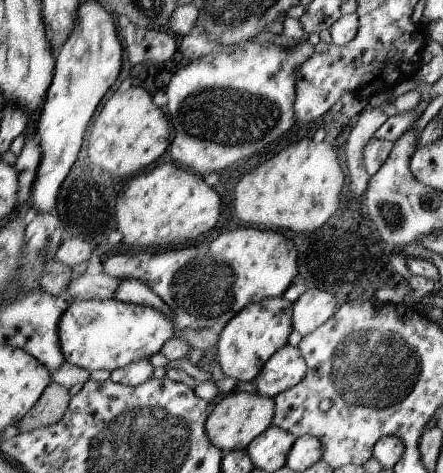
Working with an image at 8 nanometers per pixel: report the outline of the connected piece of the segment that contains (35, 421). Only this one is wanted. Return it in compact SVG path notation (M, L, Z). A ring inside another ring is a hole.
M52 381L41 394L39 401L27 411L17 424L19 431L29 432L57 423L67 411L71 398L66 387Z

